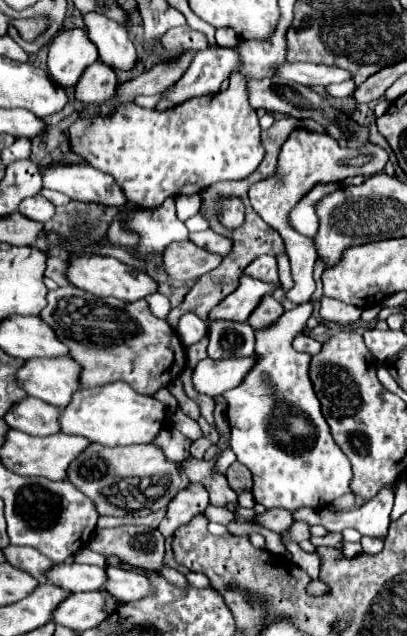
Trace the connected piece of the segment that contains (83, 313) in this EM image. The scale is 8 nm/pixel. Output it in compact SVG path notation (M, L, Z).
M61 286L47 292L47 306L39 314L39 318L53 328L57 338L63 344L67 344L69 356L81 366L81 372L79 372L81 388L95 388L95 386L121 380L125 384L131 384L135 392L153 396L155 390L167 386L185 368L185 348L177 332L163 318L157 318L151 312L147 300L123 302L115 298L93 296L91 292L83 292L75 286Z

